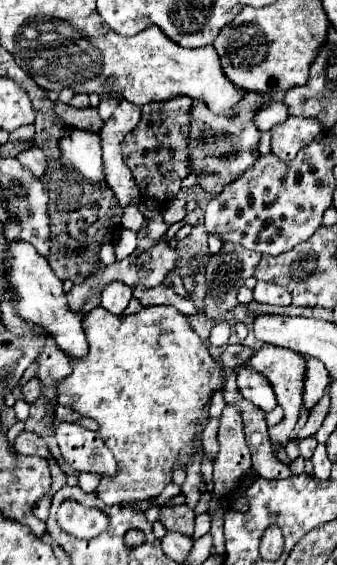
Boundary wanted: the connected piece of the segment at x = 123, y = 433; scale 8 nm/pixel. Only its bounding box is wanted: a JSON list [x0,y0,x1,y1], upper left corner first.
[58,307,224,505]

